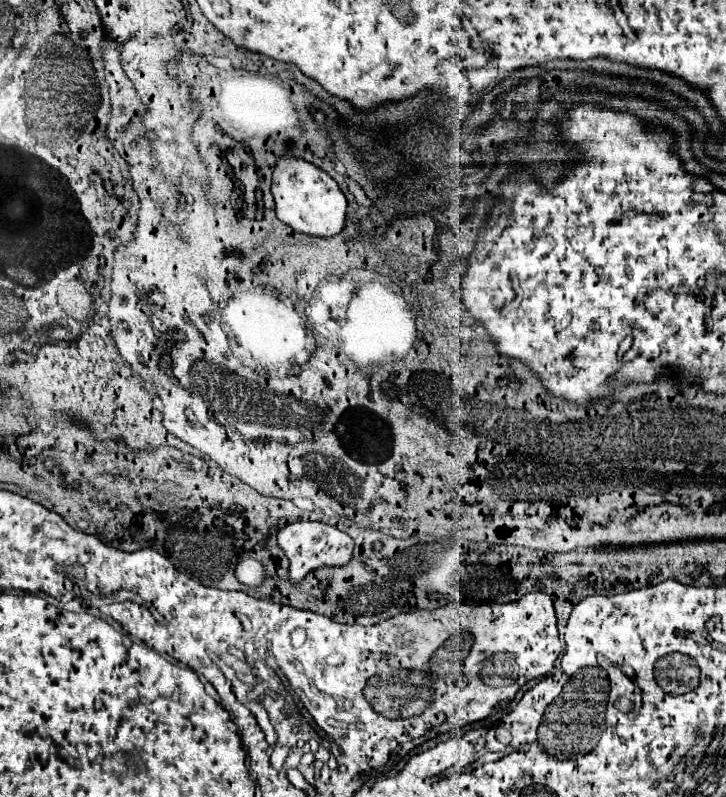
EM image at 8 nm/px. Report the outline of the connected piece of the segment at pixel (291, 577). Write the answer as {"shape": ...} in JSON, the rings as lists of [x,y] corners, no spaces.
{"shape":[[[296,521],[288,523],[277,533],[279,547],[289,560],[288,581],[302,583],[302,579],[316,567],[340,567],[350,561],[354,541],[340,529],[318,521]]]}

